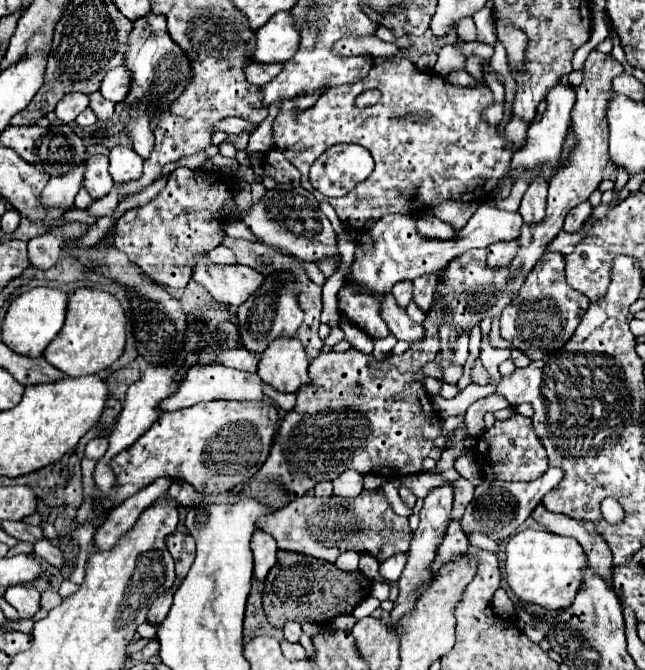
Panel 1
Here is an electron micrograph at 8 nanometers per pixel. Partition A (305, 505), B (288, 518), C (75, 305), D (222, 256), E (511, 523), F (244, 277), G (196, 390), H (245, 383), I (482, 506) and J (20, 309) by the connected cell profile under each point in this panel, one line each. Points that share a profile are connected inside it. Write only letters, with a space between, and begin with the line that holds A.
A B
C
D
E I
F
G H
J

